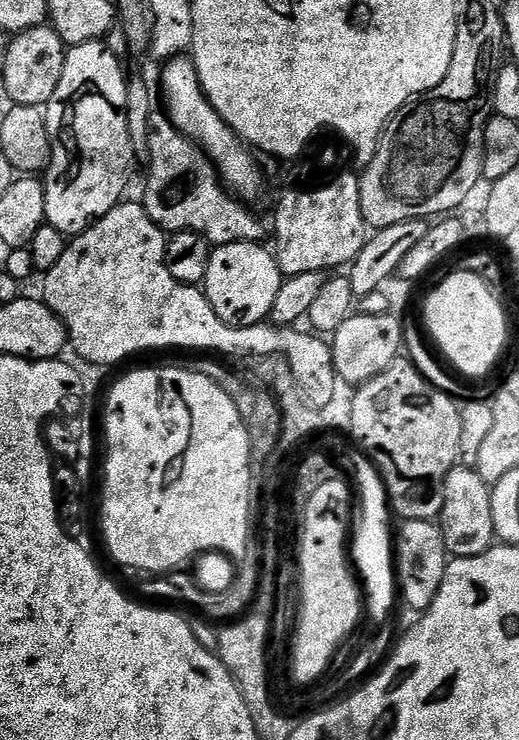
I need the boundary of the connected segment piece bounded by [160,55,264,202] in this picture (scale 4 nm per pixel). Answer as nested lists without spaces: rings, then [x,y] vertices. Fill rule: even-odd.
[[[187,55],[174,56],[163,68],[160,84],[164,87],[164,100],[168,103],[166,115],[172,121],[172,125],[183,136],[189,136],[212,159],[221,180],[239,199],[245,202],[258,199],[260,191],[264,188],[264,176],[260,173],[259,162],[255,160],[257,157],[250,151],[249,145],[245,144],[235,130],[216,113],[202,90],[198,70],[191,59]]]

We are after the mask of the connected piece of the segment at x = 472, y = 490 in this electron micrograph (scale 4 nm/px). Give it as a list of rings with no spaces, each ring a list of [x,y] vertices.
[[[457,466],[450,470],[444,483],[444,501],[438,523],[444,531],[444,541],[453,557],[475,558],[478,554],[493,547],[496,531],[490,510],[491,501],[491,487],[486,482],[482,482],[475,468]]]

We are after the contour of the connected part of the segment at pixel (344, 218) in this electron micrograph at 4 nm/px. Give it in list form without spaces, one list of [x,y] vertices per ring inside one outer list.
[[[344,176],[328,192],[312,192],[312,196],[300,196],[300,200],[281,195],[278,202],[274,255],[285,277],[343,269],[343,264],[351,265],[358,258],[369,238],[370,229],[362,214],[360,180],[352,180],[352,176]]]

